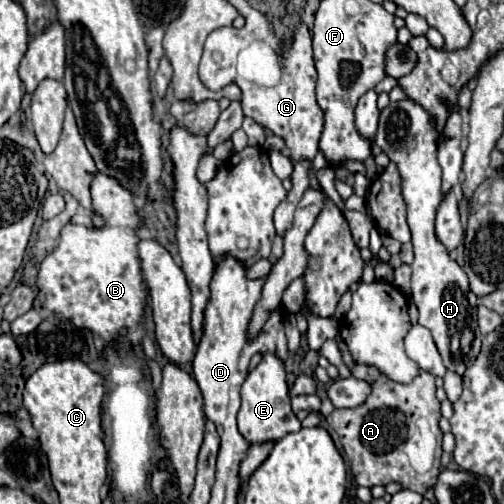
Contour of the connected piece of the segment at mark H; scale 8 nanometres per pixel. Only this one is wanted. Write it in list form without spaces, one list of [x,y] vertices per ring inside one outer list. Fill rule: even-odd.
[[[400,100],[400,102],[390,102],[382,114],[380,114],[380,124],[378,124],[378,132],[376,132],[376,144],[382,148],[384,154],[388,154],[388,158],[392,162],[398,164],[400,176],[402,176],[402,194],[408,206],[408,226],[412,230],[412,244],[414,244],[414,262],[412,262],[412,300],[418,306],[420,312],[420,324],[426,326],[432,336],[434,342],[438,346],[438,352],[444,360],[444,366],[460,376],[464,376],[464,372],[472,366],[474,362],[474,334],[478,332],[478,324],[476,324],[476,294],[470,292],[468,288],[468,278],[464,274],[464,270],[450,260],[446,248],[438,242],[436,234],[434,234],[434,218],[436,218],[436,208],[440,206],[442,194],[440,194],[440,180],[442,180],[442,170],[438,168],[438,160],[436,160],[436,138],[438,134],[434,132],[432,120],[428,116],[428,112],[424,108],[420,108],[418,104],[414,104],[412,100]]]

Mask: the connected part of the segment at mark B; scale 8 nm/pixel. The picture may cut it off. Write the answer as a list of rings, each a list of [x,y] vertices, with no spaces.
[[[96,174],[92,180],[92,204],[106,226],[102,230],[88,230],[86,226],[69,222],[62,228],[56,250],[40,264],[40,302],[46,310],[72,320],[78,328],[98,332],[104,340],[118,336],[118,330],[126,326],[126,340],[136,346],[134,352],[138,356],[144,356],[140,348],[140,320],[144,318],[142,298],[146,298],[146,286],[140,272],[140,238],[136,234],[140,216],[132,204],[132,194],[106,174]]]

